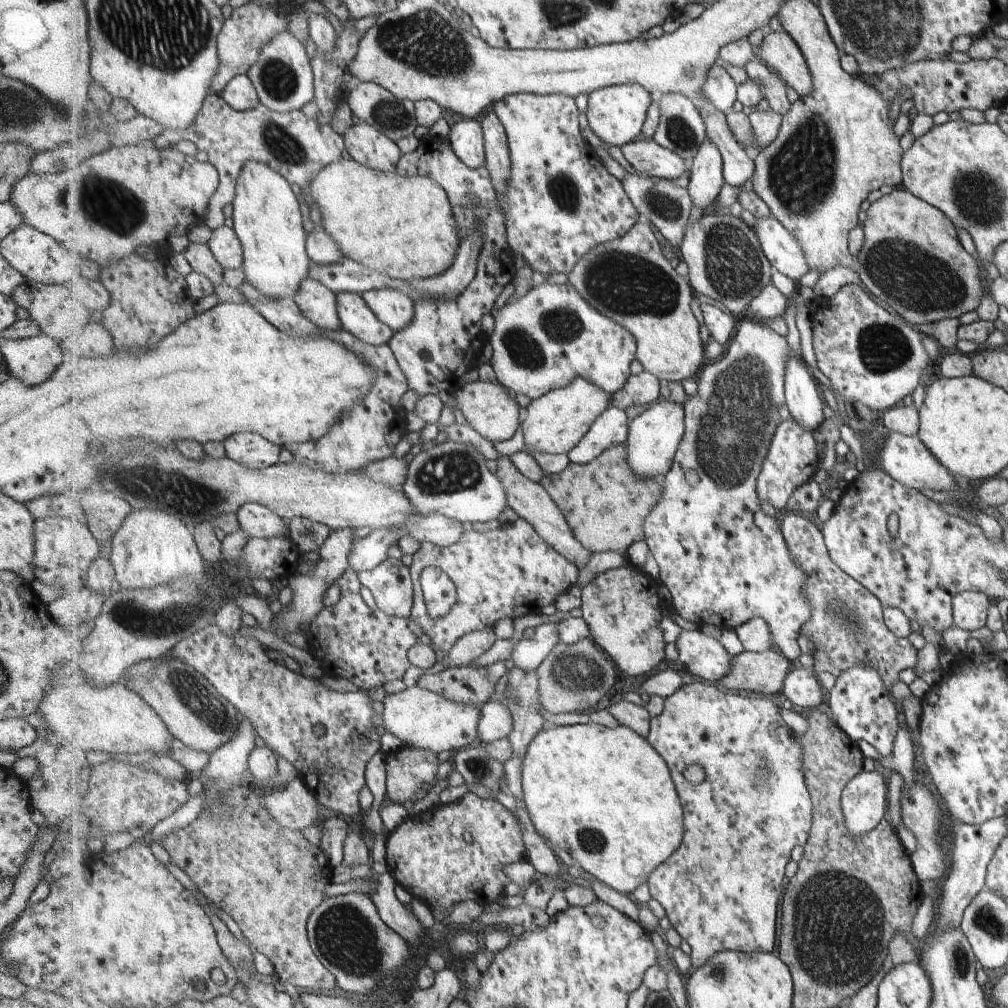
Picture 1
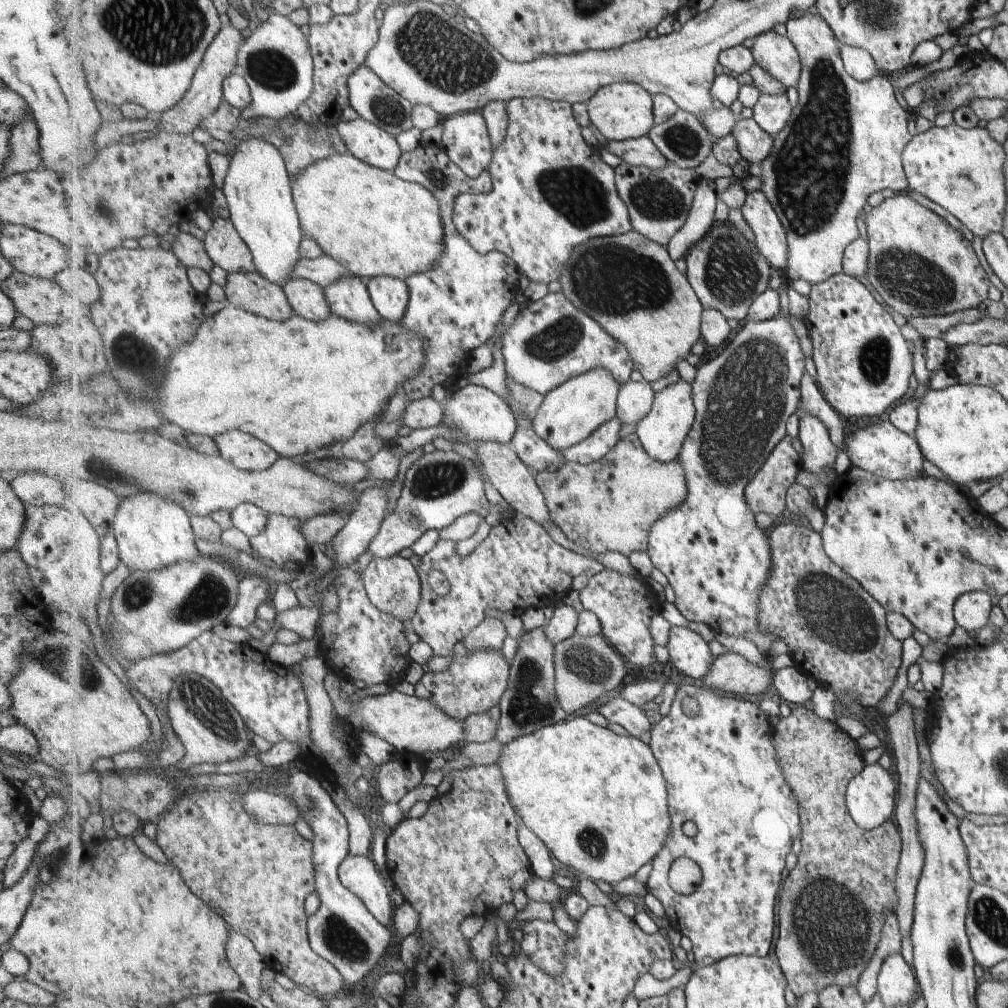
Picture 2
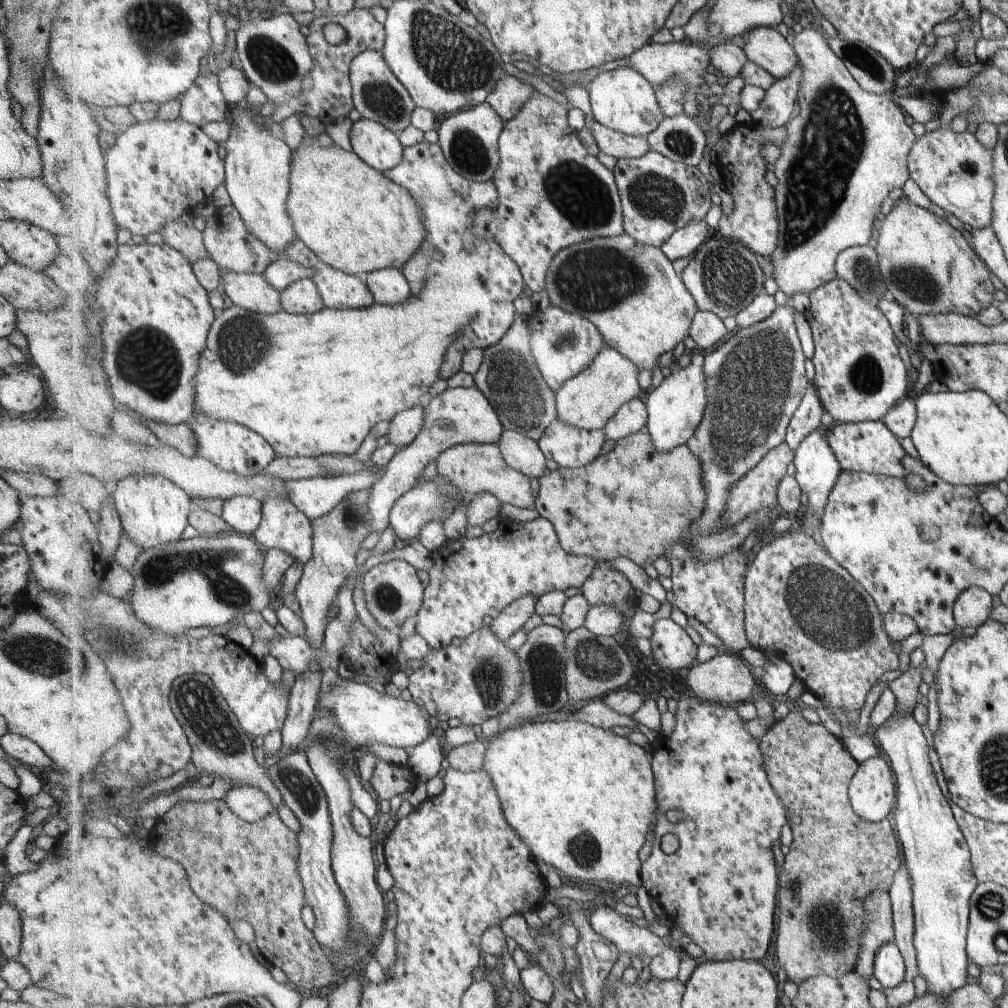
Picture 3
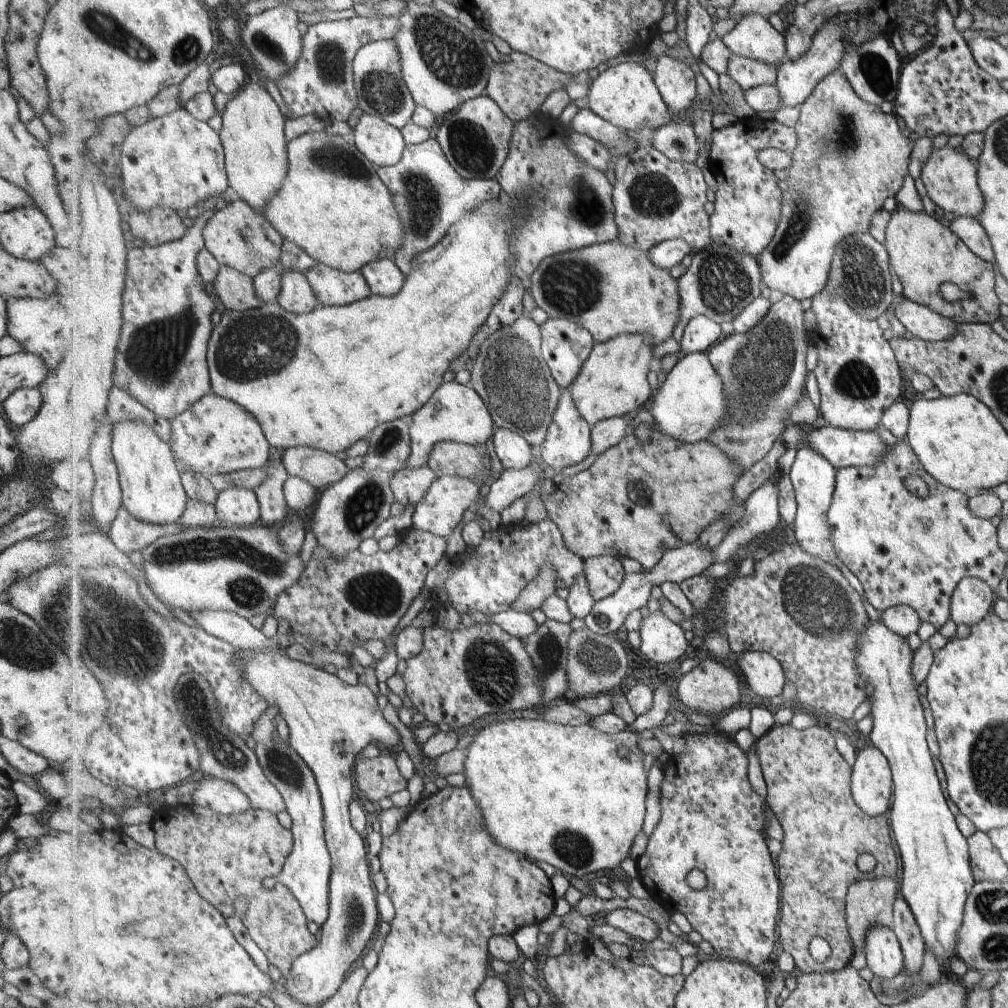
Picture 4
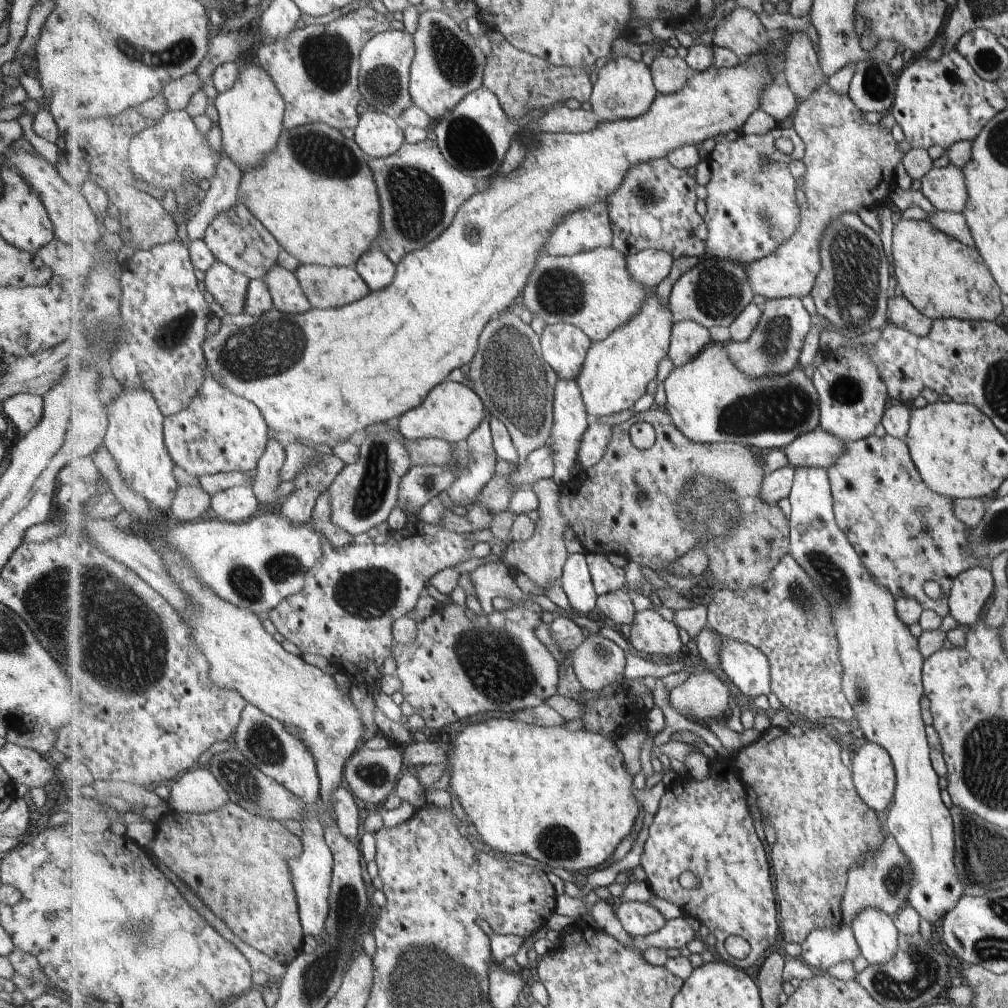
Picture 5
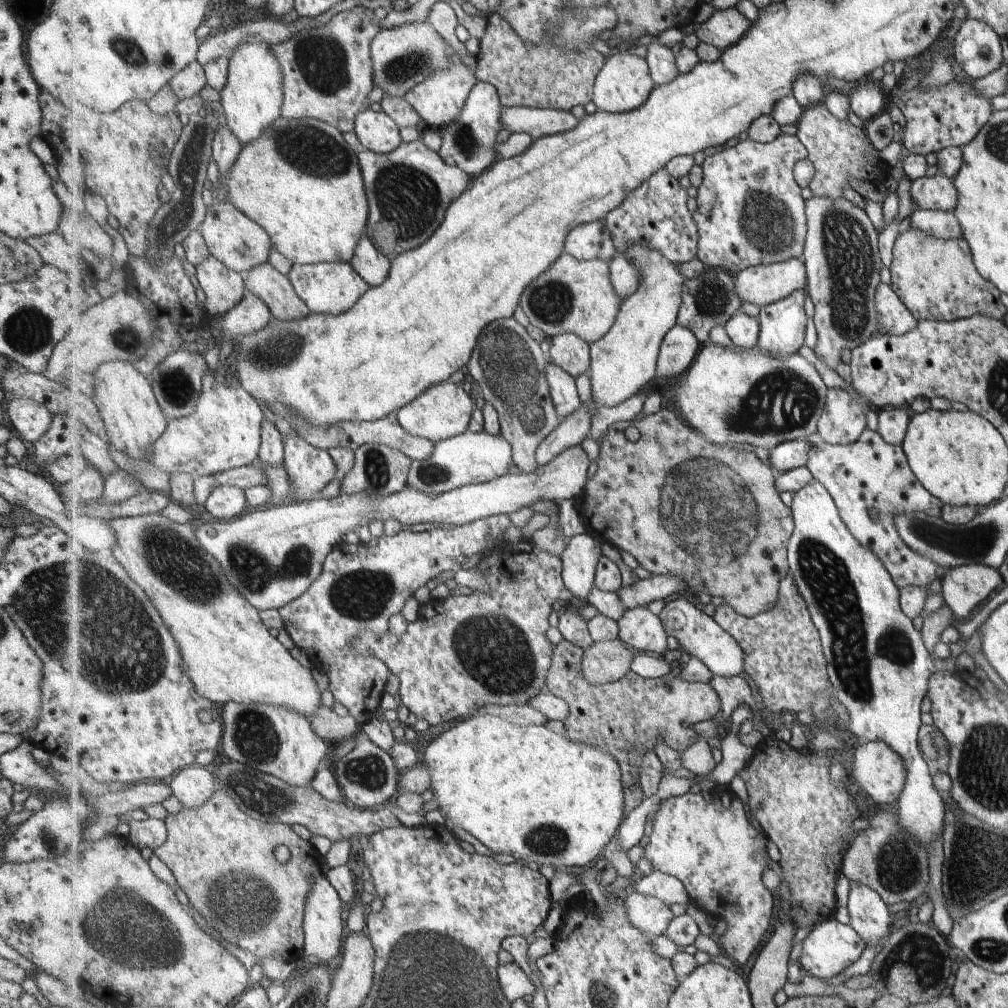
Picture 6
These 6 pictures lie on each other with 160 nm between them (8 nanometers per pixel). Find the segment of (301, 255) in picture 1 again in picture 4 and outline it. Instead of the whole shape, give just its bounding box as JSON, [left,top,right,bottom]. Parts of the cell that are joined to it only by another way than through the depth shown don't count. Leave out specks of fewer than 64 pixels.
[219,80,288,214]

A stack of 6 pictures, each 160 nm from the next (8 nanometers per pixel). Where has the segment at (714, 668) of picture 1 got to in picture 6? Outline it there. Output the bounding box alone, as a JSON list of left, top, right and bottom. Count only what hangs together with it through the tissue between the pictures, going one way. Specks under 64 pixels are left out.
[618,607,668,654]

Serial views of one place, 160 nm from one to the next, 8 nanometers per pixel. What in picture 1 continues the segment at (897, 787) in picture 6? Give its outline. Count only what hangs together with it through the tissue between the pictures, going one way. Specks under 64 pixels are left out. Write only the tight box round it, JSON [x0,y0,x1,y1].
[842,766,888,837]

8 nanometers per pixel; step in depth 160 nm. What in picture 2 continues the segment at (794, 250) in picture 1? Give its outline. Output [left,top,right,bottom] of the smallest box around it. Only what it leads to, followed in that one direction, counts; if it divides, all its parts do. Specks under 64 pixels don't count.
[743,189,788,274]

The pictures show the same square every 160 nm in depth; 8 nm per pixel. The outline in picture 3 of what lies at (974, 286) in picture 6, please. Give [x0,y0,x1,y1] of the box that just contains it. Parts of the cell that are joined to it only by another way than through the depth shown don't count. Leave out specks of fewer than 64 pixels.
[874,196,993,318]

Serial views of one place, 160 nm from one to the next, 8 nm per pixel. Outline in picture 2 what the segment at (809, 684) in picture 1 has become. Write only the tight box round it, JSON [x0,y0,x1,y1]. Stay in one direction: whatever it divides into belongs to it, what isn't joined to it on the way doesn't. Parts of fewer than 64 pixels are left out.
[773,664,813,707]

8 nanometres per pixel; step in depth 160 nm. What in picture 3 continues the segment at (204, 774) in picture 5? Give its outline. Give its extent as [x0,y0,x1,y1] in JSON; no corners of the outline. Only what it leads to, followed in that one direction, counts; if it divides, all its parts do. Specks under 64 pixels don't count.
[223,785,276,823]

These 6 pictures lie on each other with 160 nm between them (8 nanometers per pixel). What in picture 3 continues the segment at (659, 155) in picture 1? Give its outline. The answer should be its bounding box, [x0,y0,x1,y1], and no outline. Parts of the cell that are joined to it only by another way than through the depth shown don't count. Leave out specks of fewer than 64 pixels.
[590,120,651,159]

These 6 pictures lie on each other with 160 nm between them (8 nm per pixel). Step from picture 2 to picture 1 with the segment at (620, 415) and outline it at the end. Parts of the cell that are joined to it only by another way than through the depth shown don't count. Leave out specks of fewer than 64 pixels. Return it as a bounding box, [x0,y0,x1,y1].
[612,371,663,410]

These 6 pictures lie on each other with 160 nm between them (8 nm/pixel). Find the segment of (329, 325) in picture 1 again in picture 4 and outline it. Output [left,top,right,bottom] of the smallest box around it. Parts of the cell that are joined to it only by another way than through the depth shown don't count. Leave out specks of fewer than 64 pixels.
[277,269,320,314]

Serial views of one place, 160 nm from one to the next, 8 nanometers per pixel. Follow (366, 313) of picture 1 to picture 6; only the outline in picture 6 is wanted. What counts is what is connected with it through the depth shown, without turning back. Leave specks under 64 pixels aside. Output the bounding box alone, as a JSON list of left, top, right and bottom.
[288,262,370,315]

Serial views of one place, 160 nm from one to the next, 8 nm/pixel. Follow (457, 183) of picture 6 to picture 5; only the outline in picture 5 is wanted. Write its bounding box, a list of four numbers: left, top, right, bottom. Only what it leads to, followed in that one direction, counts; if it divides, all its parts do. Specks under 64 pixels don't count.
[369,140,488,265]

